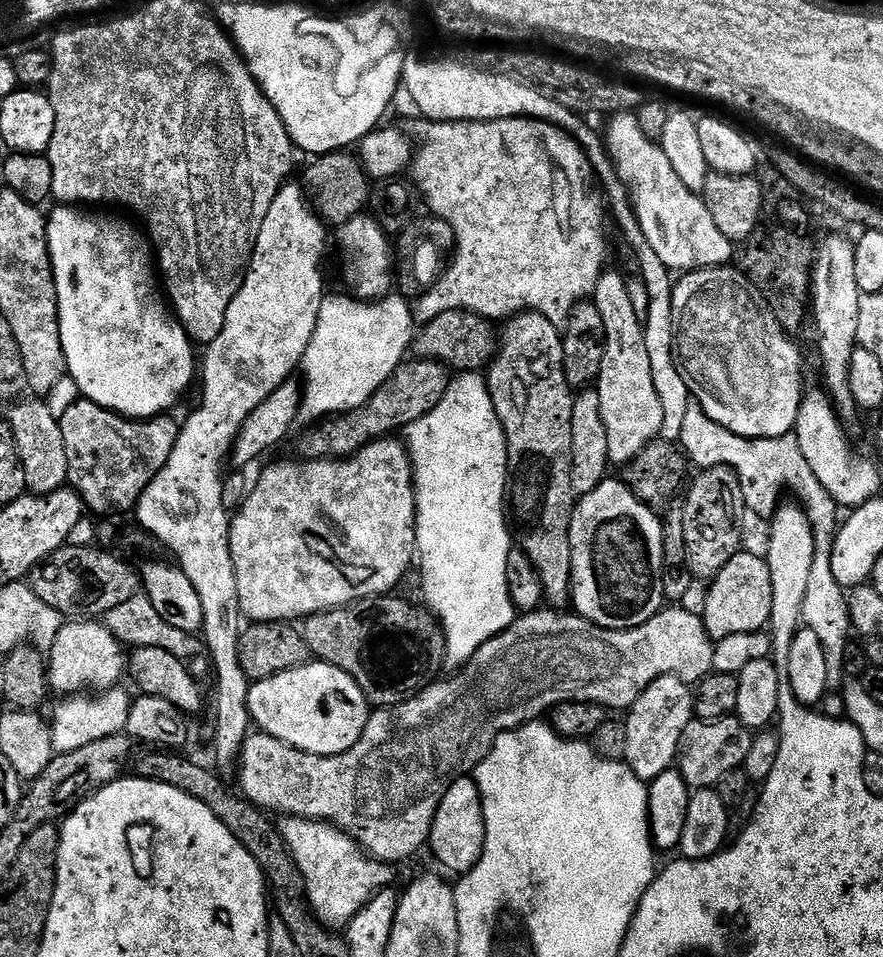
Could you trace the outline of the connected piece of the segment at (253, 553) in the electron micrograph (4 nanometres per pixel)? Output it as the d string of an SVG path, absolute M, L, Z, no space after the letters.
M377 438L368 444L365 448L361 448L354 456L347 458L333 458L330 460L306 460L297 462L295 459L284 460L281 464L272 464L264 473L261 474L257 480L251 485L250 491L244 498L243 504L235 509L234 515L230 520L230 527L228 530L228 541L230 542L230 554L234 562L234 574L238 578L238 598L240 599L240 610L245 617L248 616L249 621L252 622L296 622L301 618L307 618L314 615L316 612L328 612L331 608L340 608L343 604L354 604L357 600L368 600L375 597L377 594L388 594L393 591L392 588L404 575L408 572L408 567L413 567L414 557L417 555L416 551L416 485L412 483L412 460L408 457L407 447L403 443L400 444L396 438Z

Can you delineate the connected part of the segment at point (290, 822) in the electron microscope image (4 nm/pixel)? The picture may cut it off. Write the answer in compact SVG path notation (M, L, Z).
M290 816L281 821L278 827L304 880L304 894L325 928L343 929L371 896L393 883L393 865L371 859L351 836L330 822L306 820L303 816Z

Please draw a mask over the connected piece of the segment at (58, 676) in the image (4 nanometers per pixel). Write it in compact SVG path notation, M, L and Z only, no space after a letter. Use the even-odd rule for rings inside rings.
M78 618L63 623L61 629L57 632L53 644L48 649L47 666L49 687L55 693L56 691L60 693L60 696L72 696L90 691L88 688L98 690L92 692L105 692L115 687L120 682L119 679L122 674L125 675L127 659L123 644L108 631L101 621Z

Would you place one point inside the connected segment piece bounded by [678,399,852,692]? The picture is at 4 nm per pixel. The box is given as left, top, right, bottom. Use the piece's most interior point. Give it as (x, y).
(765, 467)

